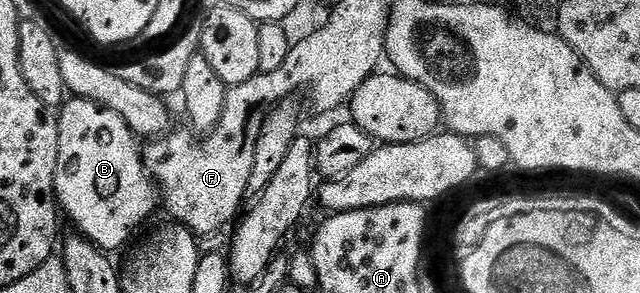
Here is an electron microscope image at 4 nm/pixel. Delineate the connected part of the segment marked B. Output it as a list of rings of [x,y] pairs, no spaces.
[[[73,97],[66,100],[65,104],[59,110],[57,117],[57,126],[59,127],[59,159],[57,160],[57,174],[53,180],[53,192],[55,200],[59,206],[60,212],[65,213],[73,220],[73,225],[80,236],[86,237],[92,245],[106,251],[114,251],[113,249],[121,249],[133,236],[137,233],[137,228],[152,215],[156,209],[159,209],[159,194],[157,186],[153,183],[153,178],[149,176],[145,169],[145,159],[143,156],[142,146],[139,144],[138,138],[134,137],[129,124],[123,119],[119,119],[119,115],[115,115],[115,111],[107,111],[101,105],[97,105],[94,101],[84,101],[81,97]]]

